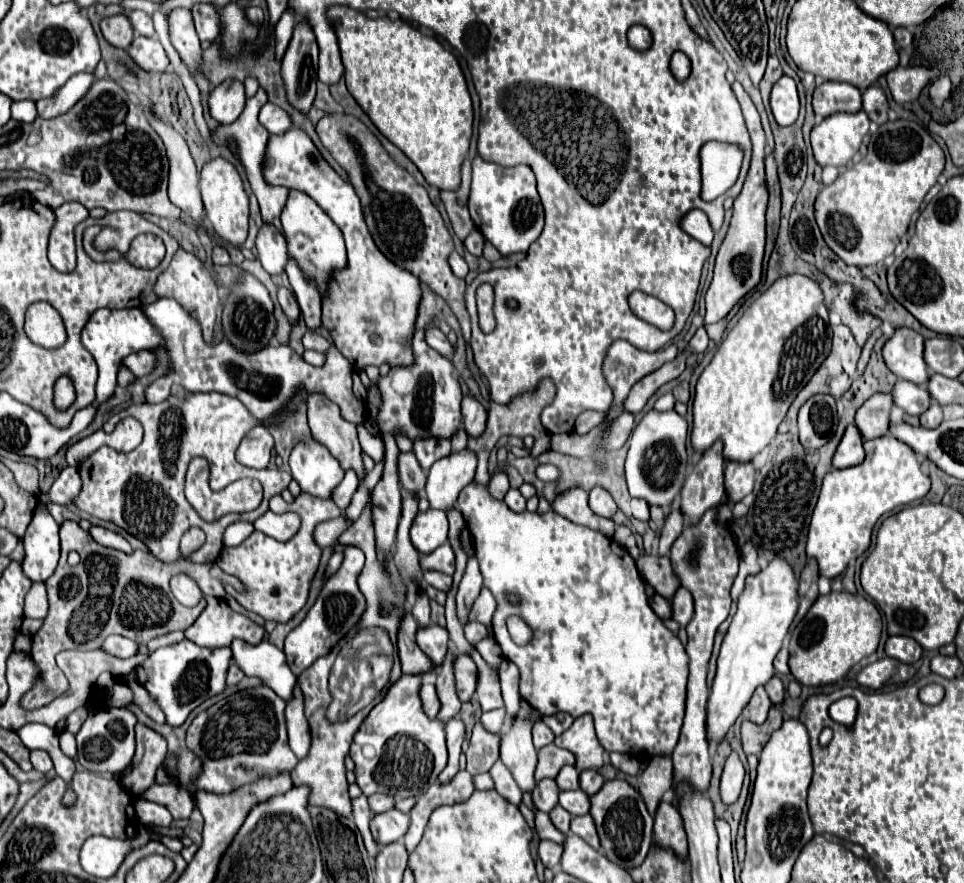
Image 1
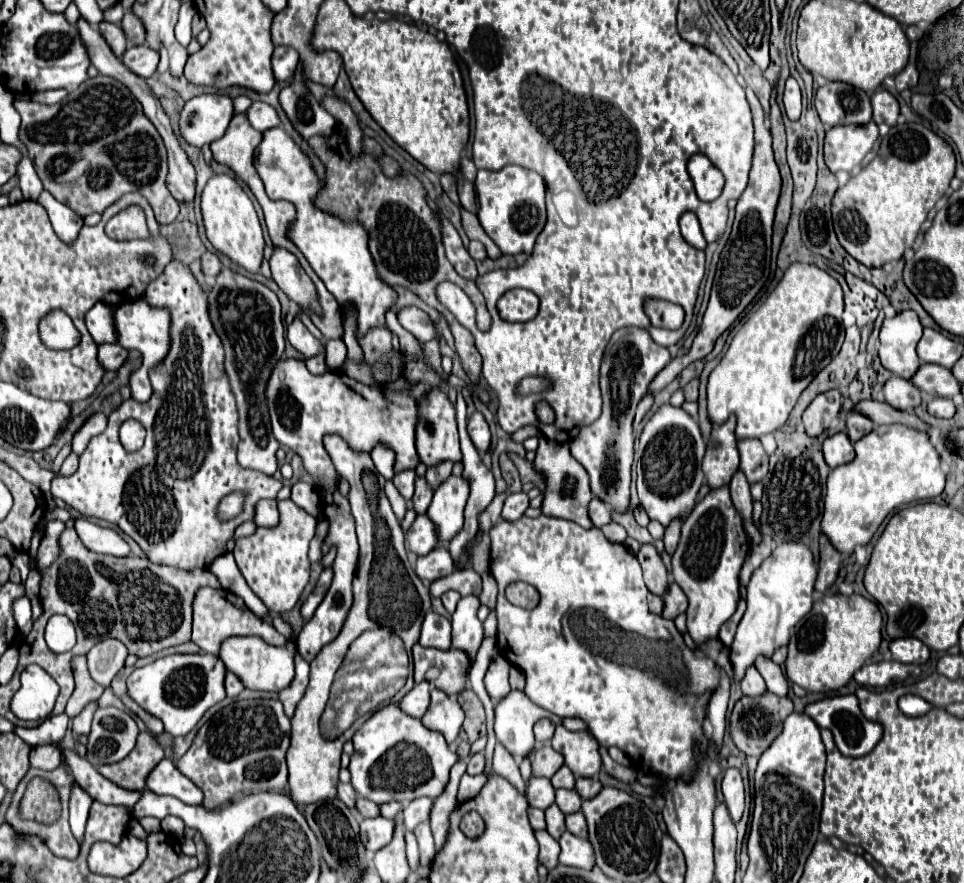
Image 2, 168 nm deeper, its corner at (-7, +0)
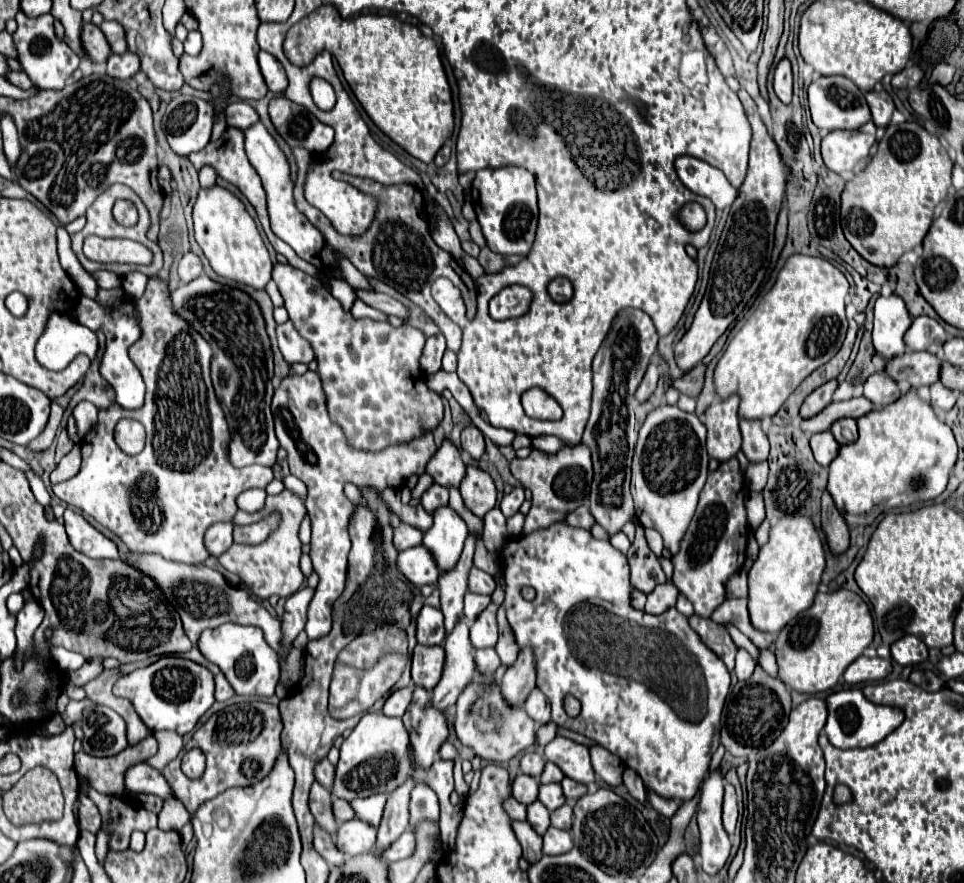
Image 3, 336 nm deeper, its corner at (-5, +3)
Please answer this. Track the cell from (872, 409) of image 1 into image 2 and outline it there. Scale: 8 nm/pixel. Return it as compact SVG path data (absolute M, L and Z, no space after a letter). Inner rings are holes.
M856 412L854 414L848 414L848 418L846 418L846 430L848 430L848 438L852 442L860 440L872 428L874 428L874 424L870 420L864 420L864 416L856 416Z

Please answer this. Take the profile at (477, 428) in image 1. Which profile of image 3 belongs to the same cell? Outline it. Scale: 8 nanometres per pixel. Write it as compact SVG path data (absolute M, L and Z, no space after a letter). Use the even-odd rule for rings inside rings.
M468 425L462 431L462 447L472 455L472 459L480 459L484 455L484 435L478 427Z

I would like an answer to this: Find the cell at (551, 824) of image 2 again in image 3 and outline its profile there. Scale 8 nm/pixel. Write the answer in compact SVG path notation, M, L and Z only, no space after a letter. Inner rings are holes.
M534 801L528 807L528 821L530 821L530 825L534 827L534 831L538 835L544 835L546 829L550 827L550 811L540 801Z

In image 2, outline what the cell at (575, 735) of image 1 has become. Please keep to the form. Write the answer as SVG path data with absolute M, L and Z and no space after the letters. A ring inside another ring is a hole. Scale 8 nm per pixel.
M558 726L552 736L552 748L564 756L564 764L574 776L598 776L602 760L598 754L598 742L590 732L570 732L564 726Z

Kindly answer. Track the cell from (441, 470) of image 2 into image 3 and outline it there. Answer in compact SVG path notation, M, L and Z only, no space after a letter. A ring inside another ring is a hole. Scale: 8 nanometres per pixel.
M432 483L432 485L426 489L426 493L422 495L420 503L424 505L424 509L426 509L428 513L432 513L436 507L448 503L448 489L446 489L444 485Z

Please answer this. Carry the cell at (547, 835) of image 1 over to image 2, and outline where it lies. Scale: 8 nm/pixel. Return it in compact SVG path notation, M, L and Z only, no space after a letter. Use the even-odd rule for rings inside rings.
M528 808L528 820L534 830L544 830L544 812L540 808Z

